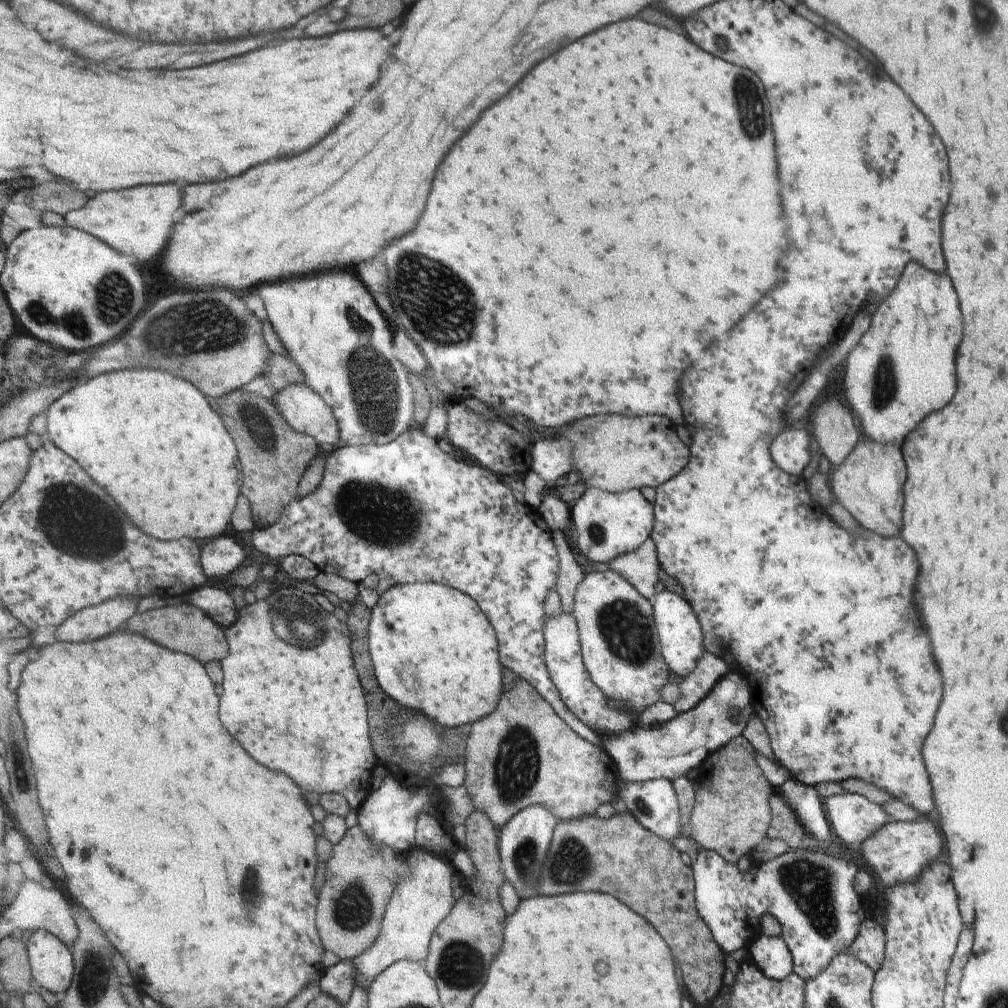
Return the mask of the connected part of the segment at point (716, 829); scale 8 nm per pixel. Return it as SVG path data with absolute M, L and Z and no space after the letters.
M745 737L732 738L725 746L706 754L698 768L699 776L693 782L697 796L691 817L691 838L700 849L722 856L731 864L763 842L771 820L769 795L773 786L757 768L753 747Z

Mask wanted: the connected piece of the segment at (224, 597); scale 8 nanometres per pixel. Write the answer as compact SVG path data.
M204 586L191 591L190 602L202 608L217 624L227 628L239 618L233 596L221 588Z

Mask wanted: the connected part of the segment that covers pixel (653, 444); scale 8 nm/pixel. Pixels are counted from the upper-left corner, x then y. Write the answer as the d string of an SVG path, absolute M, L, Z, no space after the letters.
M619 414L609 416L591 416L577 420L565 434L572 444L574 468L581 474L581 481L589 487L605 489L612 493L620 493L643 487L659 488L662 484L675 478L692 459L692 449L681 440L675 424L669 417L643 416L643 418L627 418Z

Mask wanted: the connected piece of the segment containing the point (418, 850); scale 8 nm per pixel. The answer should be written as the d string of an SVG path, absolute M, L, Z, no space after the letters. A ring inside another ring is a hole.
M419 846L413 847L407 856L412 870L405 880L398 882L389 901L380 935L370 949L352 960L357 969L356 984L367 990L377 976L396 962L415 961L423 964L437 927L456 906L453 875L459 874L452 862Z

